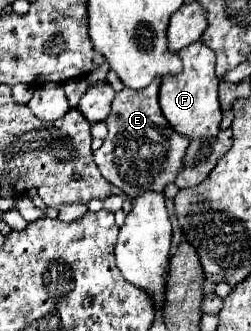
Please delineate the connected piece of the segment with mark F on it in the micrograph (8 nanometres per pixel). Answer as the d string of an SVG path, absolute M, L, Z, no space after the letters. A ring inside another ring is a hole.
M191 44L189 48L183 48L179 52L183 62L183 72L177 76L167 76L161 84L159 104L163 110L163 116L167 118L169 126L187 136L189 140L195 138L213 138L219 132L221 124L221 106L217 98L217 86L219 78L215 76L215 54L211 48L203 44Z

